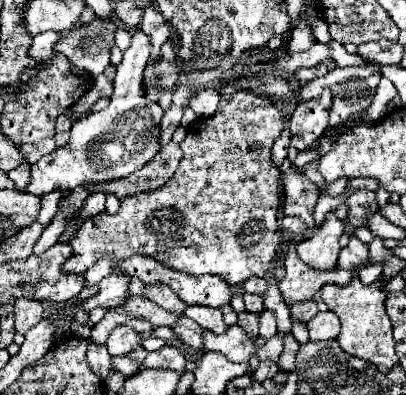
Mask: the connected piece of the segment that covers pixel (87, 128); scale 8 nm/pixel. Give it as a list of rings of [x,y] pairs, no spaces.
[[[137,30],[131,38],[131,46],[123,52],[123,60],[117,66],[115,88],[109,106],[75,120],[67,146],[55,148],[39,162],[31,164],[31,180],[23,192],[47,194],[59,190],[61,194],[69,194],[85,182],[109,182],[127,178],[157,154],[157,124],[161,122],[163,110],[157,102],[149,100],[143,86],[149,48],[149,36]]]

